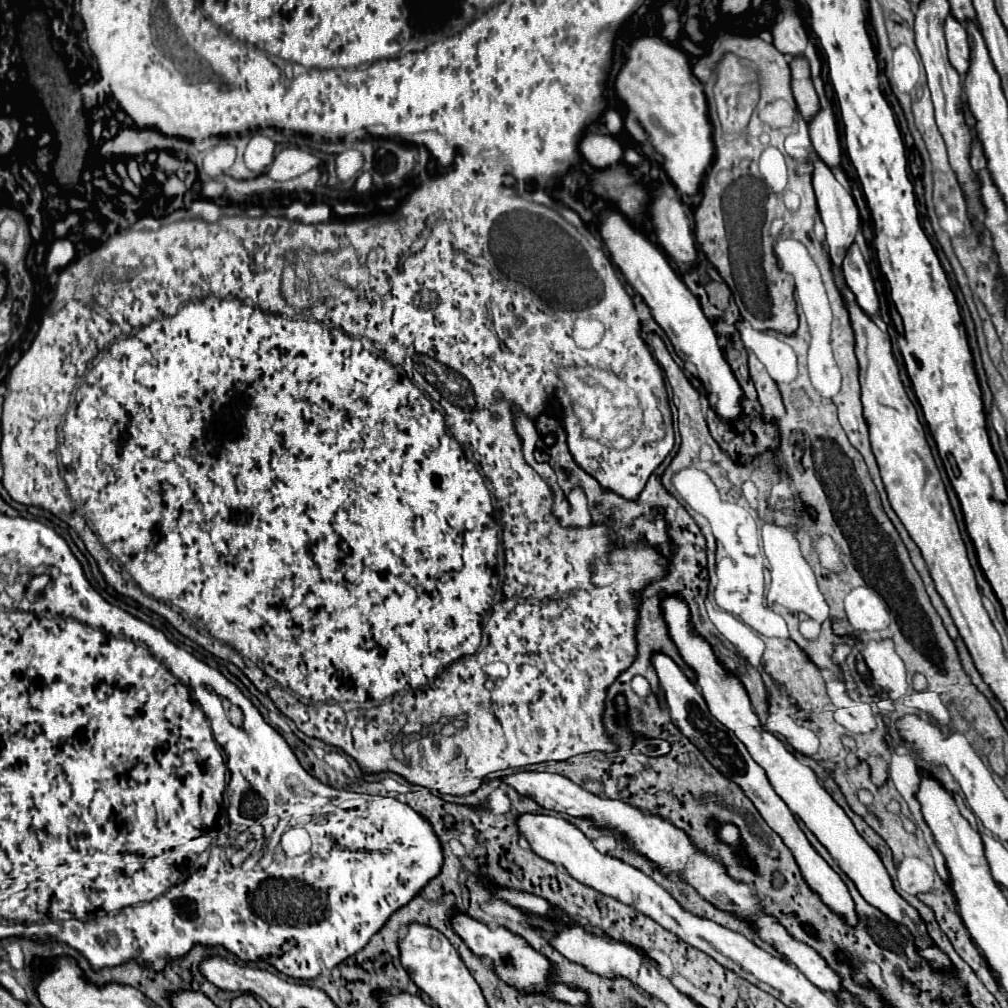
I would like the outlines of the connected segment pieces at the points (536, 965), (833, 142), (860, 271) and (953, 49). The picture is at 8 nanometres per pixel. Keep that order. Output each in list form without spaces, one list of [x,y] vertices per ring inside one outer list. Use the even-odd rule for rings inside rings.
[[[455,913],[453,915],[453,929],[457,931],[457,935],[467,943],[467,947],[479,955],[479,957],[489,957],[495,965],[495,971],[497,975],[517,987],[519,991],[523,993],[531,993],[531,991],[543,991],[547,993],[549,997],[553,999],[559,999],[559,1001],[565,1001],[569,1005],[585,1005],[587,1003],[587,995],[579,989],[571,989],[563,983],[549,983],[547,981],[547,975],[551,971],[551,963],[547,961],[547,957],[543,957],[541,953],[537,953],[535,949],[531,949],[523,937],[511,933],[509,929],[505,927],[497,927],[497,929],[489,929],[485,923],[477,921],[477,919],[471,919],[469,915],[465,913]],[[503,961],[509,961],[509,965],[503,965]]]
[[[821,105],[819,115],[807,123],[809,127],[809,139],[811,145],[823,163],[835,171],[841,165],[841,145],[839,145],[839,133],[837,133],[837,123],[831,107]]]
[[[853,243],[843,259],[841,265],[843,277],[845,277],[845,285],[851,289],[851,293],[855,295],[855,301],[859,303],[861,311],[867,317],[875,317],[875,313],[879,311],[879,299],[877,299],[877,291],[869,273],[869,267],[863,259],[863,253],[859,251],[859,245]]]
[[[947,15],[947,19],[945,19],[945,39],[947,39],[947,47],[949,47],[951,65],[963,77],[969,67],[969,43],[967,43],[965,27],[953,15]]]

